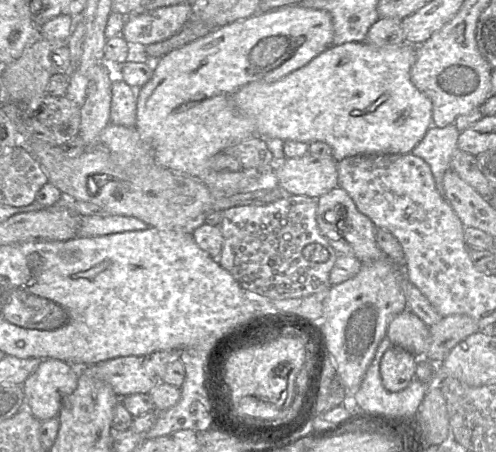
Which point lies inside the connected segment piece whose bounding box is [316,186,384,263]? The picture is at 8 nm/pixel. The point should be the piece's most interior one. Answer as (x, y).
(349, 232)

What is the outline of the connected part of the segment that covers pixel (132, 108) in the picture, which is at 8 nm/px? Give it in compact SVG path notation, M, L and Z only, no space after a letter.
M122 79L111 84L111 105L109 122L114 125L133 127L136 123L138 91Z

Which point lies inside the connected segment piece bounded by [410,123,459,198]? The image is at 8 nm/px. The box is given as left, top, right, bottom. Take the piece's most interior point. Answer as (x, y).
(436, 148)

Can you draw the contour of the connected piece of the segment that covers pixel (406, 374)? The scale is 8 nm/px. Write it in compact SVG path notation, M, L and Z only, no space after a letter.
M391 345L382 355L379 373L383 387L398 392L413 380L417 357L408 351Z

